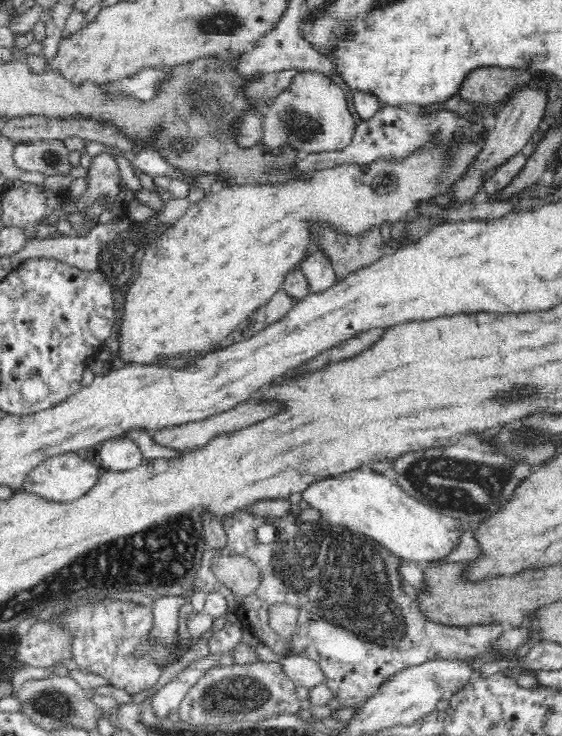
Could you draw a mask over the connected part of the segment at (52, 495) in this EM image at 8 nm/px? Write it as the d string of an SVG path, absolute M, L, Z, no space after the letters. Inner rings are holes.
M60 454L49 456L38 463L23 480L21 486L26 493L32 493L48 502L67 503L81 496L96 482L99 472L89 459L81 459L76 454Z

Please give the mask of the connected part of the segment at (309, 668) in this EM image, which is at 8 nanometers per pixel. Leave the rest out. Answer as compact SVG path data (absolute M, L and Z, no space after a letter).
M302 654L278 656L276 663L280 666L280 672L292 680L295 686L302 686L310 690L314 686L324 683L324 677L316 662Z

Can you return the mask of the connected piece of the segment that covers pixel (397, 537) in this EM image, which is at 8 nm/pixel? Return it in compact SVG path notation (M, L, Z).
M354 469L343 476L328 478L328 480L312 484L308 490L302 492L302 496L310 506L320 510L321 518L373 538L398 559L419 563L421 566L446 561L446 558L452 556L458 550L458 546L462 544L464 528L460 517L451 517L438 511L432 505L416 499L404 490L404 487L395 480L391 473L365 472Z

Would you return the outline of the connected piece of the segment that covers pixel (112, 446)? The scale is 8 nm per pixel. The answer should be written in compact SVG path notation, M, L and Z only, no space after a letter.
M118 437L104 442L99 455L103 466L113 471L134 470L145 459L140 445L128 437Z

